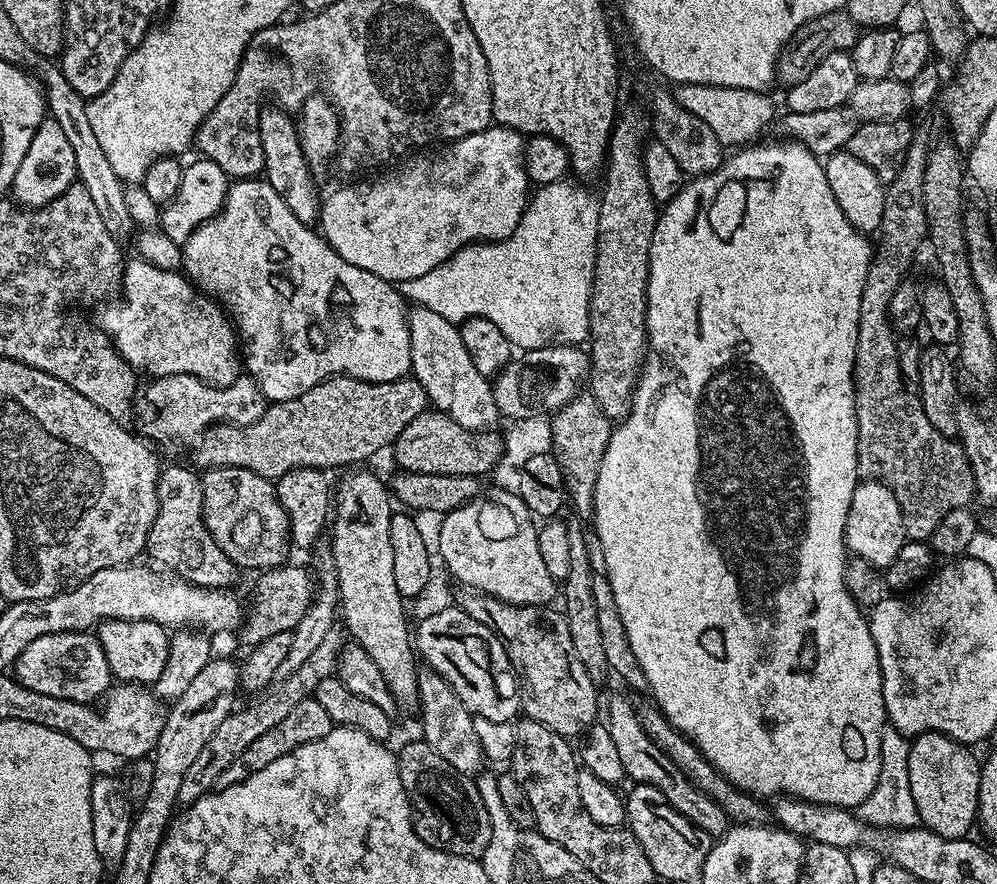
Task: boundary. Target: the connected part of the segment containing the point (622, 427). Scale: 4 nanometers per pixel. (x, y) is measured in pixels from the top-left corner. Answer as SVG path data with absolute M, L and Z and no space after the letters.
M783 138L777 144L753 143L733 151L723 164L705 176L689 179L684 189L671 202L663 205L656 221L654 238L650 246L650 266L648 267L648 309L646 310L646 326L648 327L648 347L644 363L640 370L640 379L632 395L632 408L627 416L613 427L612 437L606 446L606 454L602 454L602 466L598 466L598 482L594 486L594 506L591 523L596 524L596 540L600 543L600 556L604 559L603 571L610 582L610 590L614 594L614 606L618 606L618 614L622 616L622 626L626 630L626 638L630 642L630 650L634 650L634 658L638 658L638 666L642 666L642 674L646 676L647 691L652 692L651 699L665 718L684 736L688 737L701 754L741 792L755 798L780 798L787 794L797 800L809 800L811 804L829 804L834 808L856 810L866 802L879 776L879 752L882 746L883 732L886 728L884 695L882 694L882 670L878 662L878 650L874 646L874 638L870 634L868 616L861 605L848 590L846 579L846 545L844 531L846 518L850 514L850 502L854 498L854 490L858 483L858 426L856 425L856 347L858 346L858 314L862 306L862 286L866 286L866 274L872 264L874 244L865 233L860 232L850 222L846 222L846 214L838 207L834 193L830 191L830 182L826 182L826 174L821 157L815 156L805 144L798 144L791 138Z

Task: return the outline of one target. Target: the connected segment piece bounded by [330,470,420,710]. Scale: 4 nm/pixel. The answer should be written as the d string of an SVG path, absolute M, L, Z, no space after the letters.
M352 470L348 477L341 482L340 488L338 484L338 491L334 496L334 519L330 524L330 532L332 528L332 564L331 567L334 569L336 577L338 578L338 586L340 587L340 602L339 607L342 609L342 624L346 629L355 643L362 646L362 650L366 650L366 654L370 654L370 658L374 658L374 666L378 666L378 670L382 670L382 678L386 678L386 686L390 686L390 694L394 698L397 709L404 710L404 708L412 708L412 710L419 709L420 707L420 691L418 690L418 682L420 677L418 675L418 665L415 653L414 653L414 640L410 635L410 628L408 632L408 620L404 617L404 604L406 604L405 597L401 596L398 590L398 585L394 583L394 546L390 546L390 522L394 515L393 497L390 495L389 485L383 480L380 481L378 477L372 472L356 472L360 470Z

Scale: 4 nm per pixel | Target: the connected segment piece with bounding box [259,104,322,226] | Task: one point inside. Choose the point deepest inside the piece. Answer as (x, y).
(285, 168)

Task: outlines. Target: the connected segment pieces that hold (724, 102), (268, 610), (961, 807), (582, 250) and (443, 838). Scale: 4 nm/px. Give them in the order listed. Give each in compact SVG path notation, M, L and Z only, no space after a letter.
M683 84L675 91L676 100L686 110L706 122L717 135L720 144L736 148L755 141L774 118L774 104L764 92L738 90L734 87L714 87L705 84Z
M292 562L281 567L261 571L256 577L256 589L252 592L252 601L246 604L242 623L238 629L238 637L247 646L255 646L258 642L266 642L273 634L292 632L302 622L302 614L312 604L314 595L314 576L304 568Z
M924 732L909 746L910 791L919 823L947 840L962 840L977 823L981 761L971 747L941 732Z
M565 178L539 185L531 193L514 234L505 240L477 242L459 248L453 256L446 258L446 262L434 266L434 270L426 270L426 274L418 274L413 280L399 281L401 296L413 305L434 310L434 314L457 326L470 318L486 318L494 322L494 326L498 326L498 330L502 330L510 343L520 350L546 348L553 344L583 345L590 330L590 294L600 201L597 193L575 182L580 183Z
M422 738L399 749L398 759L402 790L406 790L408 801L412 803L412 823L422 842L455 856L483 857L490 842L490 818L480 800L475 779L454 770L446 758L438 758L436 751Z

